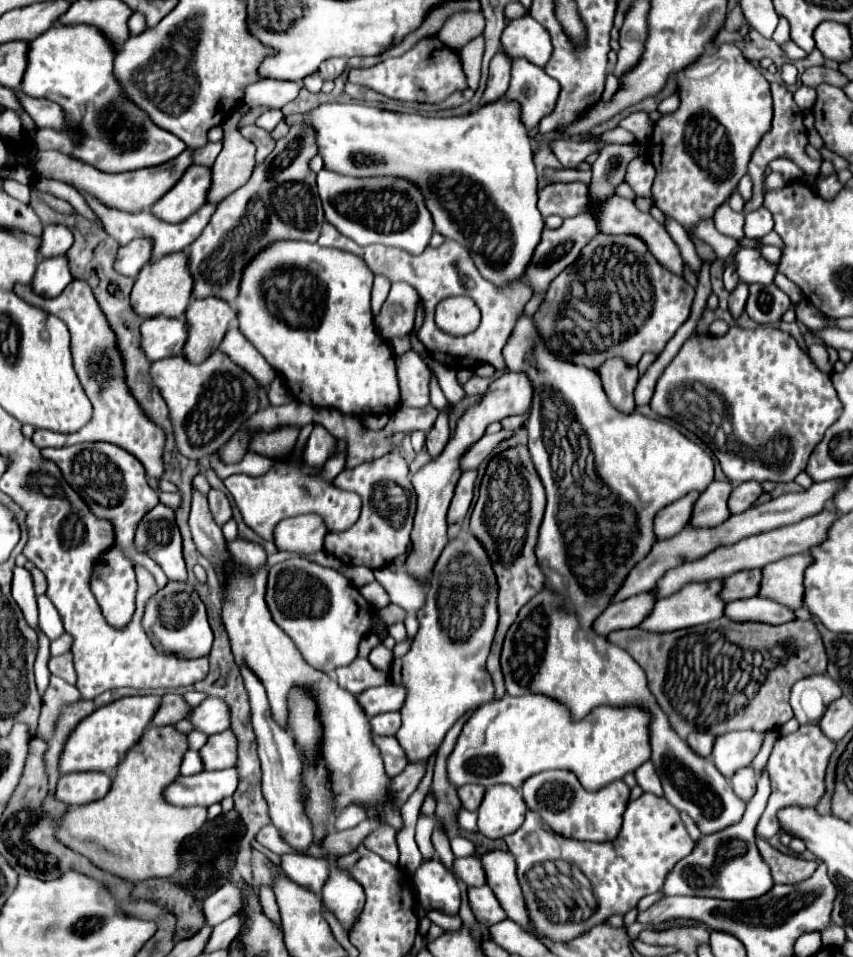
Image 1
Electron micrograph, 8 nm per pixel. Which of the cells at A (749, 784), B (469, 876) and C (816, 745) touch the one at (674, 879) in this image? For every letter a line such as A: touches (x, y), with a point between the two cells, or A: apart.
A: touches (755, 790)
B: apart
C: touches (766, 803)

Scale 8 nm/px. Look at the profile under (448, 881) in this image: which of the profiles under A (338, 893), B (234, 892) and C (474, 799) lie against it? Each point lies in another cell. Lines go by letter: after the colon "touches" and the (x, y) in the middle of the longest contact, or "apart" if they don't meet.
A: apart
B: apart
C: apart

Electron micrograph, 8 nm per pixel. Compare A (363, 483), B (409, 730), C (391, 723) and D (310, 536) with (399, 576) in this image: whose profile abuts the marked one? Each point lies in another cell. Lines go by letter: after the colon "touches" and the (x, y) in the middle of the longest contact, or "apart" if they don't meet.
A: touches (380, 567)
B: touches (425, 596)
C: apart
D: apart

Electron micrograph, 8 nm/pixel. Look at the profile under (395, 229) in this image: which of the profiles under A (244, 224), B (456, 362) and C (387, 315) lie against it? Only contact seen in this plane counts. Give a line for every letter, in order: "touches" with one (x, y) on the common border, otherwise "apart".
A: touches (319, 197)
B: touches (373, 243)
C: apart

